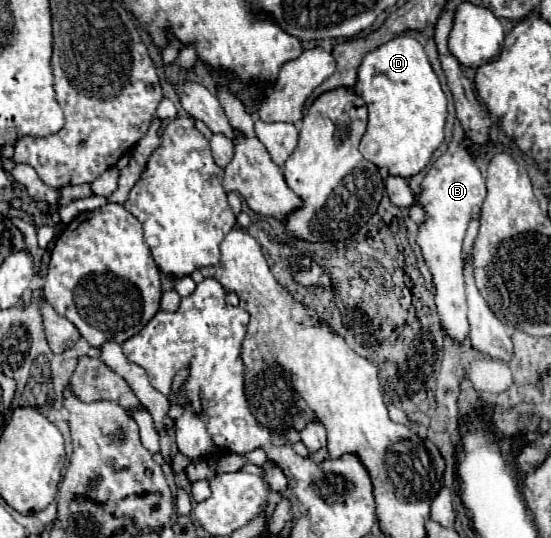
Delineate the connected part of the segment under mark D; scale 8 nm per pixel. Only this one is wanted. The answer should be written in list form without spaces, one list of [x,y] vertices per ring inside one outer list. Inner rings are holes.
[[[399,35],[369,51],[359,67],[355,93],[367,105],[375,105],[369,111],[367,131],[359,145],[361,155],[377,167],[385,167],[391,175],[405,179],[425,169],[445,139],[447,97],[421,43],[409,35]]]

